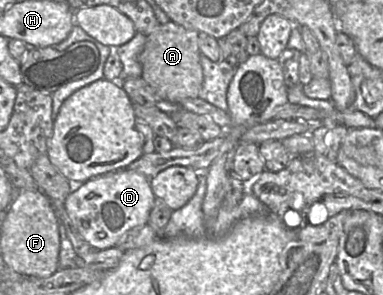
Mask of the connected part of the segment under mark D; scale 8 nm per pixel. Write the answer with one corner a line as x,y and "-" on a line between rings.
121,169
72,185
65,209
81,236
96,250
115,247
129,230
145,225
156,196
150,179
131,169

